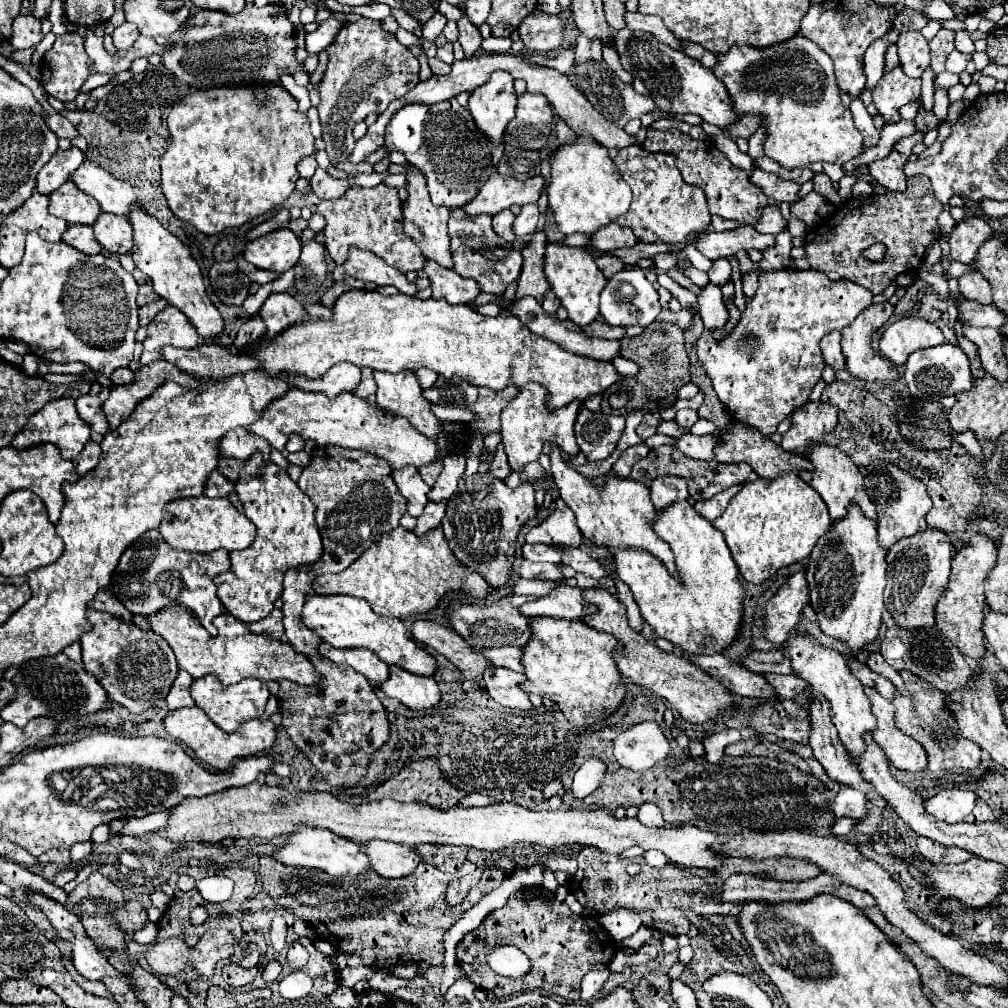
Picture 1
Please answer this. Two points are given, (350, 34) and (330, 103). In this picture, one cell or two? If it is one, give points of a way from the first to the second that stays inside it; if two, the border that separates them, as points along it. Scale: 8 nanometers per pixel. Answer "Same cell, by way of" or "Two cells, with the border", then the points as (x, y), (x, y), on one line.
Same cell, by way of (342, 79)

